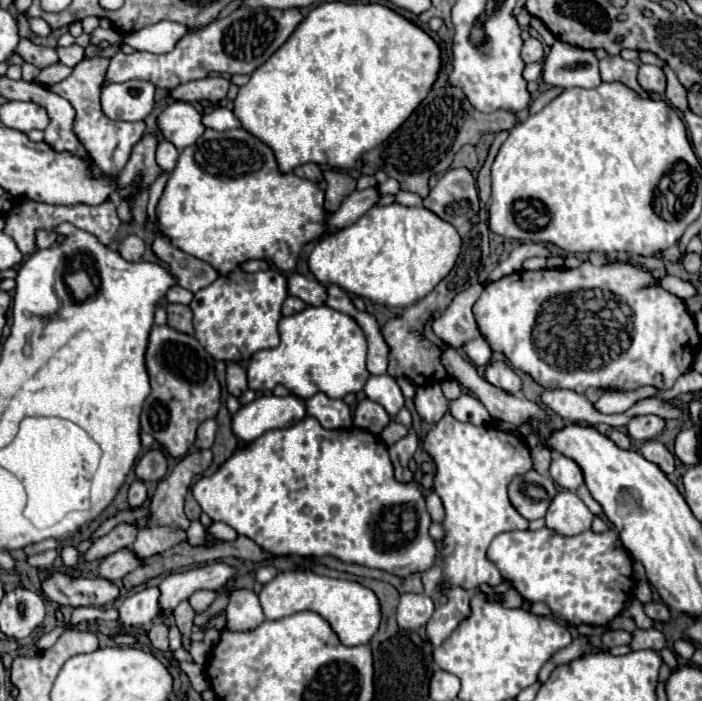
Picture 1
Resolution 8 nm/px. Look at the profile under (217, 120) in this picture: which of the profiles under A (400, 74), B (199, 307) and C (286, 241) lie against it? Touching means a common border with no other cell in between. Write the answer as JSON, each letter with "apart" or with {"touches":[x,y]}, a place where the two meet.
{"A":{"touches":[236,117]},"B":"apart","C":{"touches":[223,130]}}

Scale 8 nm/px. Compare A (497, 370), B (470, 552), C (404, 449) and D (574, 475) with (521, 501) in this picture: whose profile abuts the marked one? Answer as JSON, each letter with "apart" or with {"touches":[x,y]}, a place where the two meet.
{"A":"apart","B":{"touches":[509,499]},"C":"apart","D":{"touches":[553,480]}}

